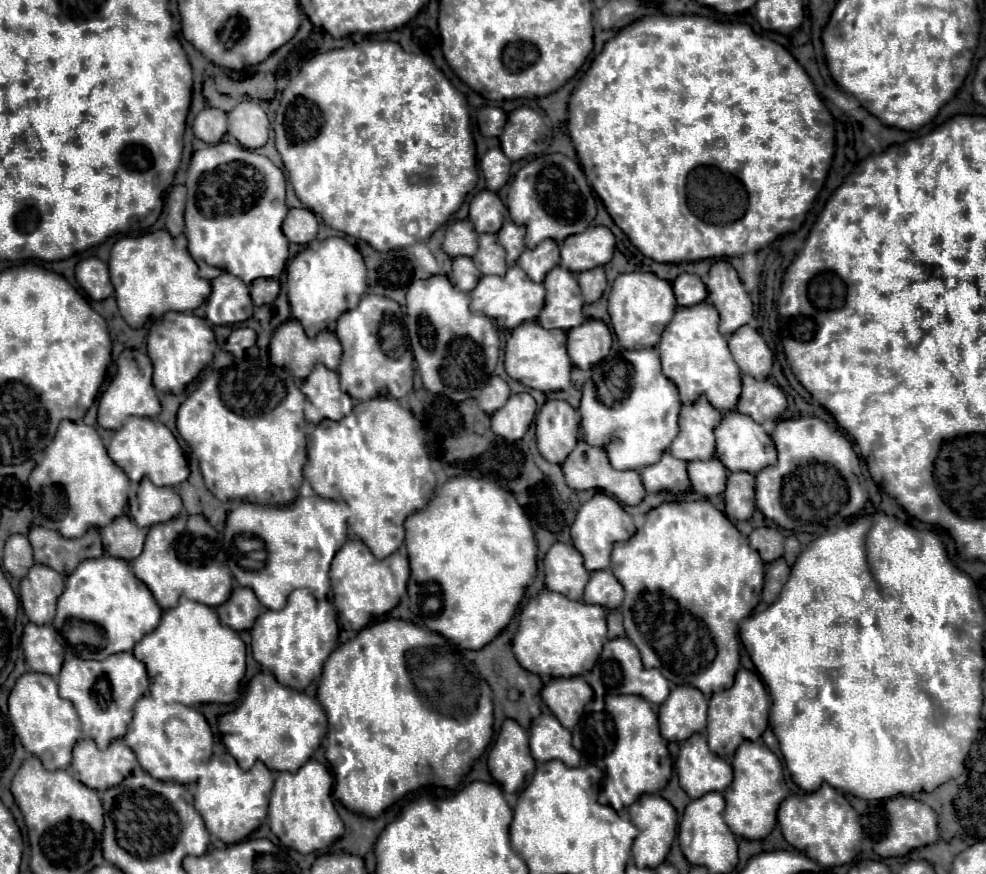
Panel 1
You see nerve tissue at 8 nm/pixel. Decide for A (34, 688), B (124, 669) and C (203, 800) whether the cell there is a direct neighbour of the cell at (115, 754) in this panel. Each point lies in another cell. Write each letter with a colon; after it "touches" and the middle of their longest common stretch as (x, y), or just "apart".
A: touches (72, 755)
B: touches (107, 746)
C: apart

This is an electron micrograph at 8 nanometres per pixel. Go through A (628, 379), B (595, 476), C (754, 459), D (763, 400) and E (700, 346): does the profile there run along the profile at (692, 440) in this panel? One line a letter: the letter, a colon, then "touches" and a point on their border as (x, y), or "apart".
A: touches (679, 418)
B: apart
C: touches (714, 437)
D: apart
E: touches (708, 402)

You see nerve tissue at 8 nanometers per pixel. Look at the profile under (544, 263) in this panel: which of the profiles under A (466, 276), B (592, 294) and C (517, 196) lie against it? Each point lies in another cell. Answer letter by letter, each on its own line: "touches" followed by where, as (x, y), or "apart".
A: apart
B: apart
C: touches (542, 241)

